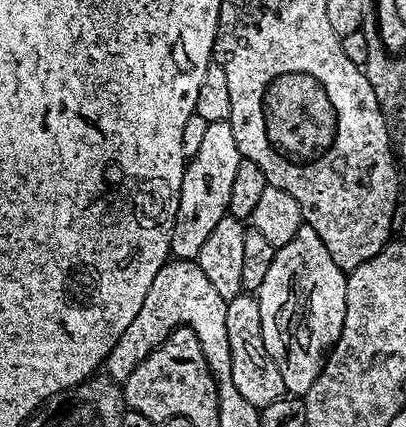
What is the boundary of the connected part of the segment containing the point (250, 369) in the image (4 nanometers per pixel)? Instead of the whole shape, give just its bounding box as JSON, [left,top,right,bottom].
[225,293,288,409]

